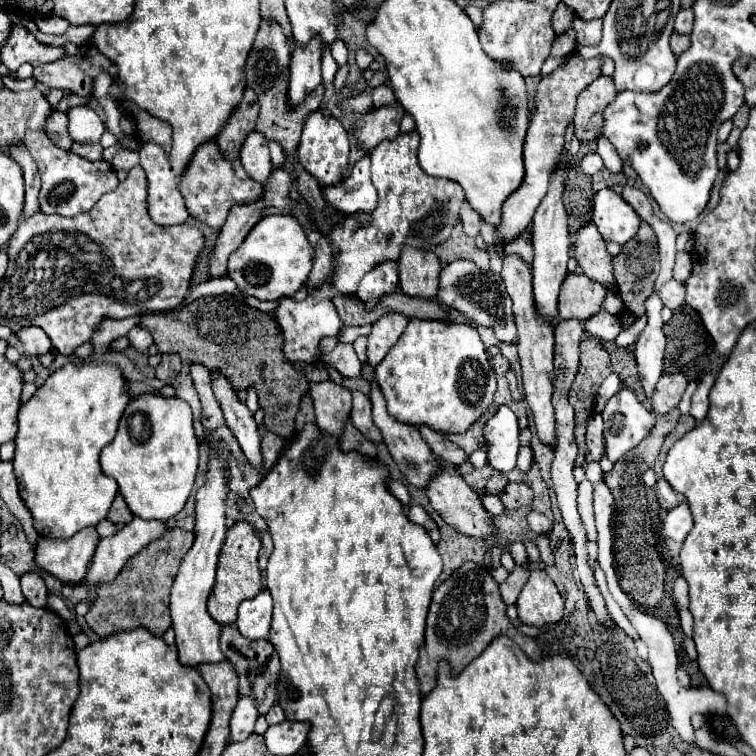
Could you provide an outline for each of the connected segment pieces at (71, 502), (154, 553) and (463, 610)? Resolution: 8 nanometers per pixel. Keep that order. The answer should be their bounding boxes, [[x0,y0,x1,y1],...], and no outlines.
[[14,363,132,539],[62,529,194,637],[416,563,542,697]]

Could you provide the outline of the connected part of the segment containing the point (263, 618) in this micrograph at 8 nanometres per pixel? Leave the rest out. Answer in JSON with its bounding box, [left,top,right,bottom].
[238,589,272,639]

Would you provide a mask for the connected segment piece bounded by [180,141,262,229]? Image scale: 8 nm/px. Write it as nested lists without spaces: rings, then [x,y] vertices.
[[[204,143],[196,153],[194,159],[190,161],[190,167],[186,169],[186,175],[182,175],[180,191],[186,201],[186,209],[192,217],[200,219],[206,223],[210,229],[220,229],[226,221],[226,215],[232,205],[238,203],[252,203],[254,199],[260,197],[262,185],[252,181],[240,161],[234,161],[234,165],[226,159],[222,159],[222,153],[218,151],[216,143]]]

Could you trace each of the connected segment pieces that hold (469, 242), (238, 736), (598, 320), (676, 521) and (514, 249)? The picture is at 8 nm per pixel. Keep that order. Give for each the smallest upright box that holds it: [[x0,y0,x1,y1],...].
[[436,221,488,269],[230,699,258,741],[584,311,622,341],[664,503,692,543],[500,229,534,265]]

